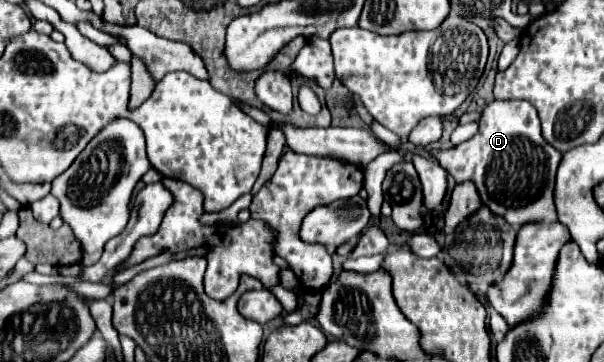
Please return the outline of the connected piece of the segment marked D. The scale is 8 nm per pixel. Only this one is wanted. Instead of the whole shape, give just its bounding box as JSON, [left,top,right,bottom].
[436,100,562,228]

